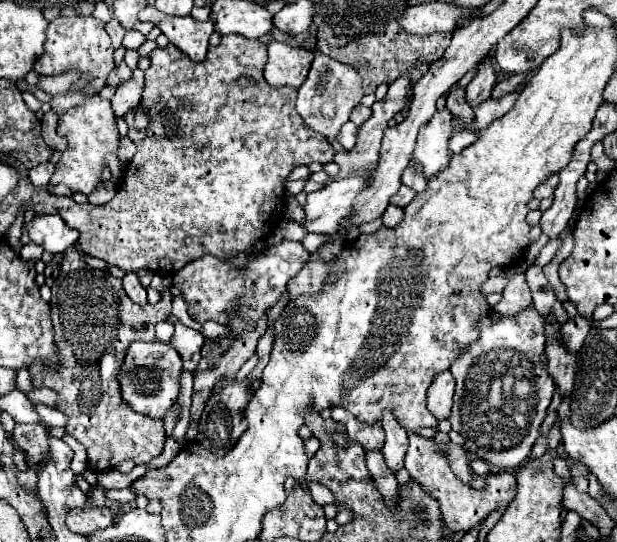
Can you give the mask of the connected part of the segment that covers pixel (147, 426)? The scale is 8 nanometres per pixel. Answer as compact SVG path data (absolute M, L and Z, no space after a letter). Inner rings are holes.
M69 247L63 255L63 261L59 265L59 277L55 279L53 287L51 287L51 321L55 327L55 335L57 335L57 347L59 347L59 357L57 357L57 373L45 373L45 369L41 369L41 365L33 365L33 369L29 369L31 379L35 383L35 387L51 387L53 391L57 391L59 401L57 401L57 409L63 411L67 415L67 425L65 431L67 435L75 437L79 443L85 445L87 449L87 459L89 459L89 469L93 471L109 471L113 467L117 467L123 459L133 459L135 463L149 463L151 459L155 459L157 455L161 455L163 451L163 443L165 443L165 429L161 419L151 419L145 415L135 413L133 409L129 409L129 405L125 405L125 401L121 399L121 391L119 391L119 383L117 383L117 373L121 367L121 357L125 357L125 351L129 349L131 341L153 341L155 339L155 323L165 321L171 315L171 287L165 287L165 291L161 293L161 299L151 305L137 305L133 303L127 293L123 291L121 279L115 279L109 271L99 271L89 267L83 261L83 255L79 249Z

